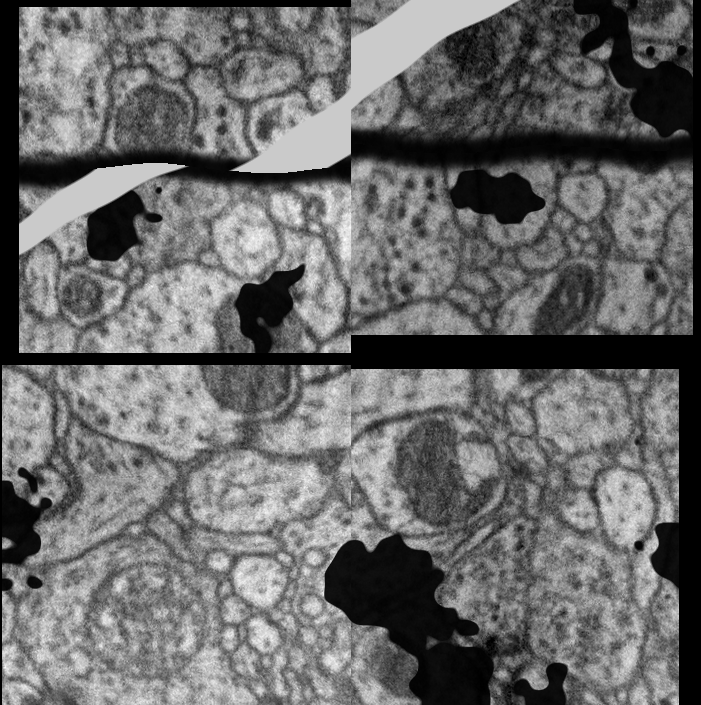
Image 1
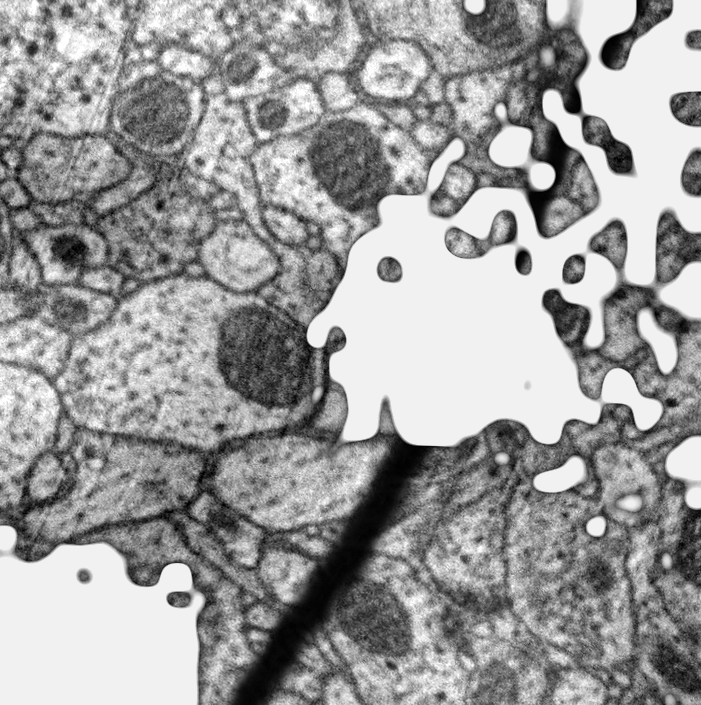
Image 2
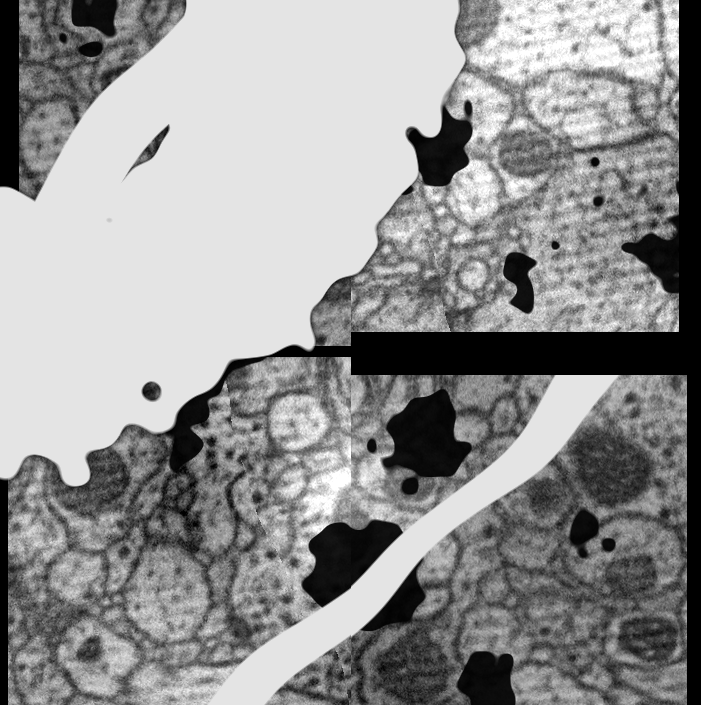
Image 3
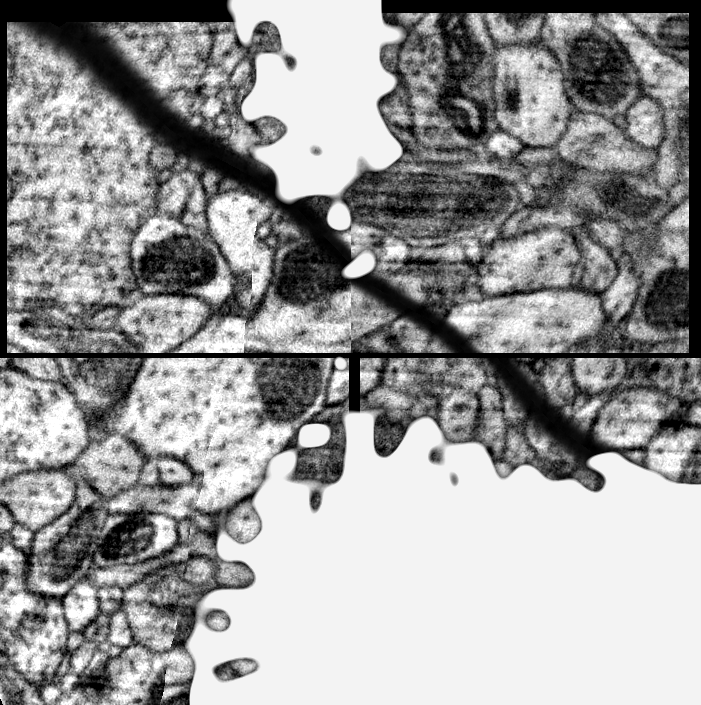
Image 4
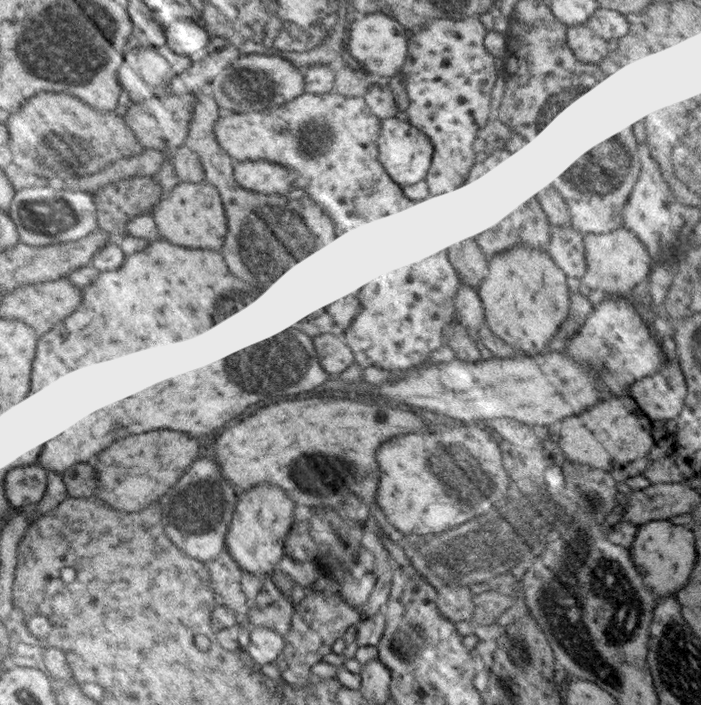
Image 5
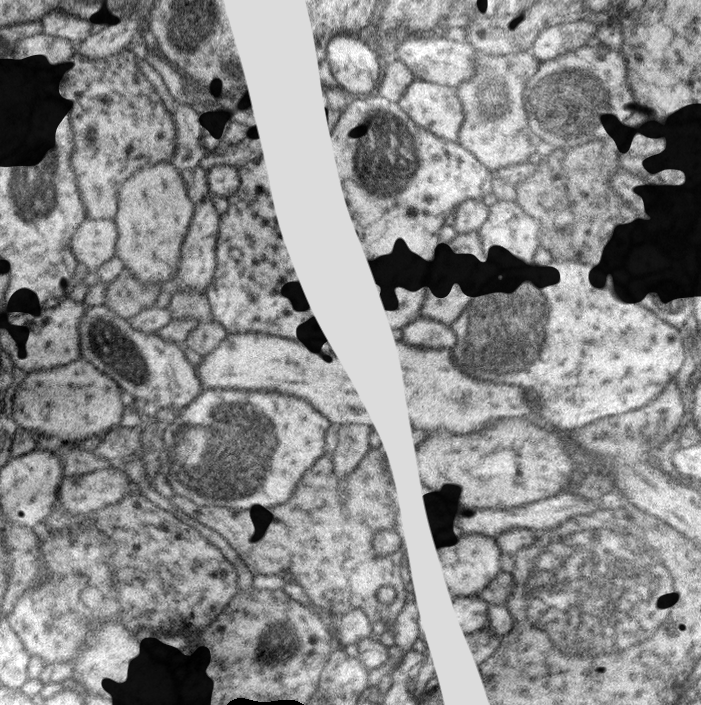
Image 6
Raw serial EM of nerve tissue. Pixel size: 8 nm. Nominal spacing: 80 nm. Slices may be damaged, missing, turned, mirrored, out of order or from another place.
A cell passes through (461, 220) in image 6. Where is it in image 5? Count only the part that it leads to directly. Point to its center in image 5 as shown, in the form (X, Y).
(258, 176)

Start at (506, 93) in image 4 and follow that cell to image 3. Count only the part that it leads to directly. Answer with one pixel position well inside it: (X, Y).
(51, 134)

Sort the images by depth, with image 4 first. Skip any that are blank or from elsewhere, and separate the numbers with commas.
4, 5, 3, 2, 1, 6

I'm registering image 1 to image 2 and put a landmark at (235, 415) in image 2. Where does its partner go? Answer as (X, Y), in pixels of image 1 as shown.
(218, 426)

